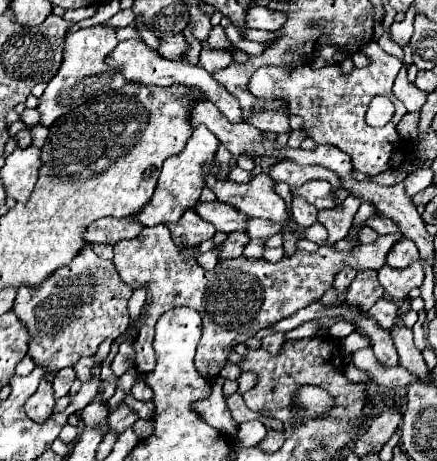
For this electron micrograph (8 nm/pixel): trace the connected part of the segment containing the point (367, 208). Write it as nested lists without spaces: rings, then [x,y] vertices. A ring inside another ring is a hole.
[[[362,203],[362,205],[360,205],[360,209],[356,211],[356,215],[354,215],[354,223],[352,223],[352,227],[350,227],[348,235],[346,235],[346,239],[348,239],[348,241],[352,241],[356,247],[360,245],[360,241],[356,239],[356,231],[360,231],[360,229],[364,227],[364,221],[366,221],[366,219],[370,219],[372,215],[376,215],[376,211],[374,211],[374,207],[372,207],[370,203]]]

